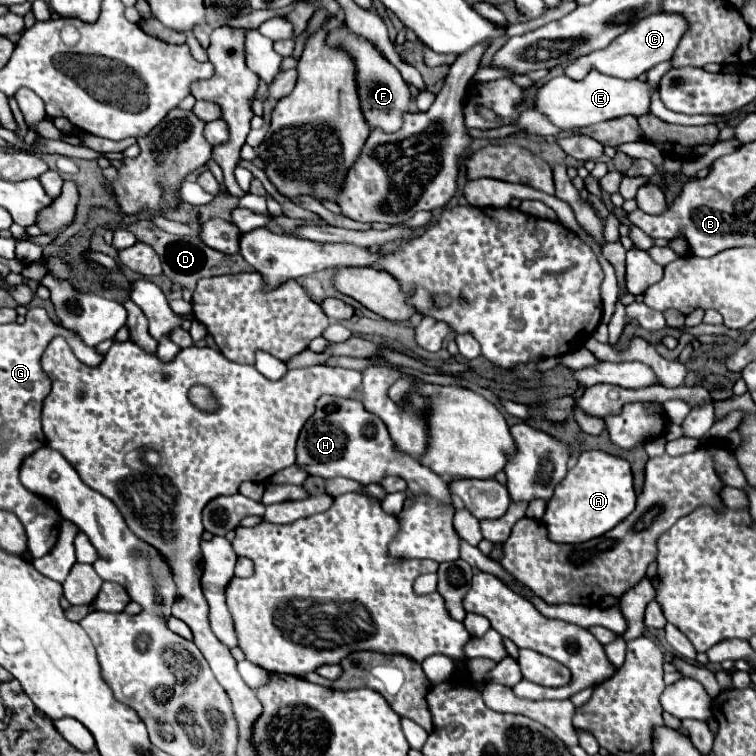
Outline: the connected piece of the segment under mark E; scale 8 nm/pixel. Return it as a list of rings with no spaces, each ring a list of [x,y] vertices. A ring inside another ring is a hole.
[[[661,62],[659,66],[649,70],[647,82],[641,80],[621,80],[613,76],[605,76],[597,70],[591,70],[581,82],[575,82],[567,76],[557,76],[539,88],[539,96],[535,102],[535,110],[543,112],[555,126],[563,130],[573,130],[581,126],[591,126],[597,122],[621,118],[621,116],[643,116],[649,112],[651,94],[659,90],[661,76],[671,68],[671,62]]]

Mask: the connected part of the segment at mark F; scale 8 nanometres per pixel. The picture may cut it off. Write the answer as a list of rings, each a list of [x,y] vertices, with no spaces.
[[[329,18],[327,28],[329,28],[329,42],[337,44],[341,48],[347,48],[347,52],[351,52],[351,56],[355,58],[357,86],[359,86],[359,98],[361,98],[361,108],[363,108],[365,120],[371,124],[371,128],[383,128],[385,132],[397,132],[403,124],[401,114],[407,112],[407,106],[411,102],[409,88],[407,88],[405,80],[401,78],[399,70],[389,60],[385,60],[369,40],[349,32],[347,28],[339,28],[337,18]]]

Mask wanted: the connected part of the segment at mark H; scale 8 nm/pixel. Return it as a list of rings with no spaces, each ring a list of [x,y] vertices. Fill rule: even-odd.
[[[321,396],[315,404],[315,414],[307,420],[297,442],[297,464],[311,476],[321,478],[351,478],[359,484],[379,482],[383,476],[401,476],[413,494],[429,494],[437,500],[451,502],[447,482],[431,472],[431,468],[419,464],[419,460],[399,452],[387,432],[387,426],[379,416],[371,416],[359,400]]]

